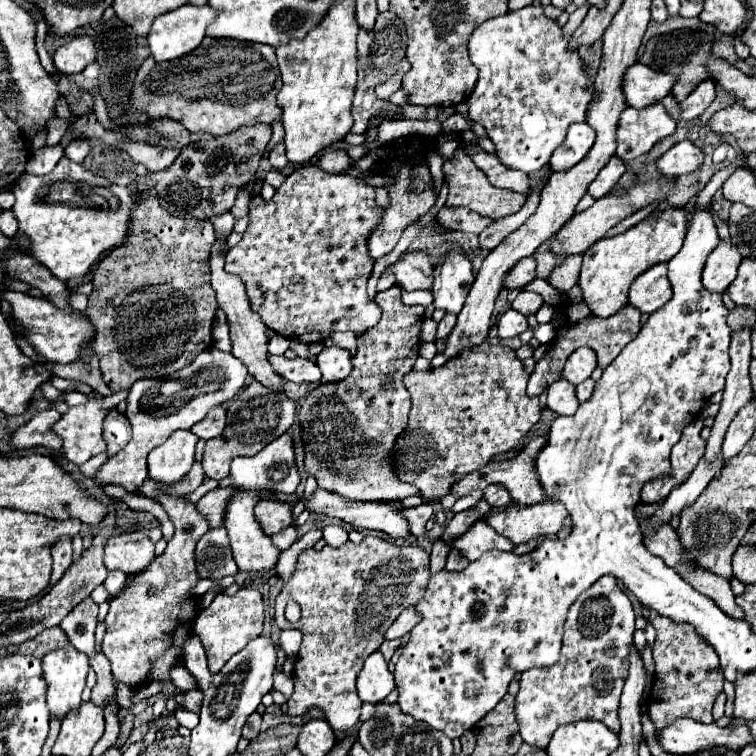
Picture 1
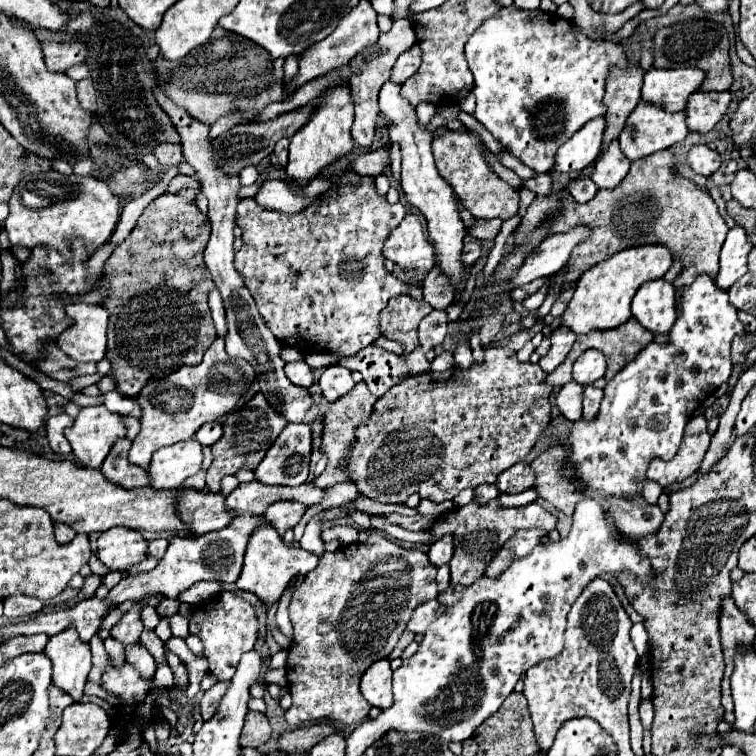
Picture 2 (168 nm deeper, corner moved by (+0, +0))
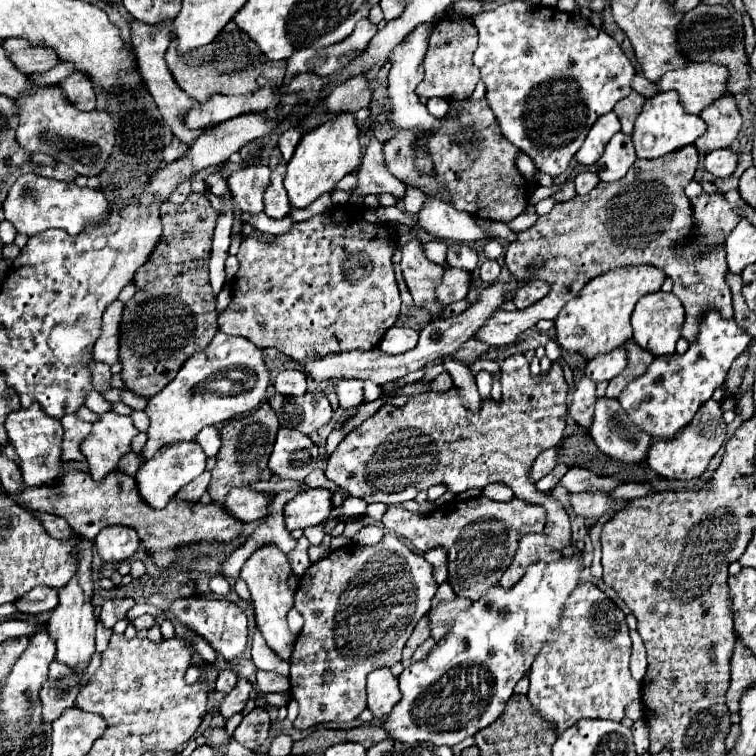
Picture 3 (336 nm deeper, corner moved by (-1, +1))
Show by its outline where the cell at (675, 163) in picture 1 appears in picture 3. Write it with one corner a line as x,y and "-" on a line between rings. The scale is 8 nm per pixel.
721,148
721,150
713,150
705,156
703,166
707,172
711,172
717,178
725,178
731,176
735,166
737,166
737,154
729,148

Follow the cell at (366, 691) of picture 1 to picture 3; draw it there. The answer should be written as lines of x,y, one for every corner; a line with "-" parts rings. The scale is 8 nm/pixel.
389,668
373,670
367,676
367,708
373,712
375,718
383,718
389,710
401,700
401,692
397,686
397,678
391,674

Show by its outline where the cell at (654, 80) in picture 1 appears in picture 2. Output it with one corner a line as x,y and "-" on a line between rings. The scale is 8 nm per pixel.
694,67
650,69
644,75
642,101
660,103
666,111
684,111
688,95
696,93
704,79
706,73

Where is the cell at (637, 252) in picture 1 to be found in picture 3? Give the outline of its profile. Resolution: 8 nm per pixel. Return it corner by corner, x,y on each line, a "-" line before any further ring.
637,264
609,270
581,288
581,294
567,302
555,318
557,344
565,350
585,354
587,358
611,352
633,336
631,314
643,294
657,292
665,280
665,272
653,264

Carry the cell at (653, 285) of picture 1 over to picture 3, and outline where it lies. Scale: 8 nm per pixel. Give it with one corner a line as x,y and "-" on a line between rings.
653,292
645,294
631,316
633,338
649,348
653,356
673,354
675,342
681,336
681,322
685,310
673,292

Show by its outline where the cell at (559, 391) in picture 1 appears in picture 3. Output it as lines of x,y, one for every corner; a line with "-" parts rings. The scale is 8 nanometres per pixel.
583,376
573,394
571,394
571,406
569,406
569,414
573,416
573,420
587,428
591,418
593,418
593,402
597,400
597,394
595,394
595,382
587,376

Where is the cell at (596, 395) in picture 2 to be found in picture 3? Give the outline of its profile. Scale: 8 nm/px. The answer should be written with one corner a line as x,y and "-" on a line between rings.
607,396
597,398
595,402
589,434
603,454
625,464
639,464
645,458
651,442
645,432
637,430
637,426
629,422
627,414
621,410
621,404

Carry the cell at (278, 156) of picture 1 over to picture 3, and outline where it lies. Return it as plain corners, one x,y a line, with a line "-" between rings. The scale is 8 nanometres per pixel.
297,128
287,130
287,132
279,138
279,150
281,150
281,154
283,154
285,164
291,160
291,156
293,156
293,152
295,152
295,146
297,146
299,138
301,138
301,132
299,132

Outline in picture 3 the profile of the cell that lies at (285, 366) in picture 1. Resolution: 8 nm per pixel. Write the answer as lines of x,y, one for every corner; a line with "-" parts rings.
281,370
273,388
285,396
301,396
307,392
307,376
301,370

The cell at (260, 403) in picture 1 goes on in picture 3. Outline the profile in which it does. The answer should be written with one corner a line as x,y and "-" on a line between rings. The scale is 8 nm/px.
263,402
255,412
243,416
243,418
233,418
225,422
219,430
221,434
221,450
217,454
217,466
211,472
211,484
209,484
209,494
213,502
225,502
227,492
233,486
243,486
253,480
269,480
271,470
267,468
269,460
269,450
273,450
273,438
277,436
279,422
277,414
273,408

